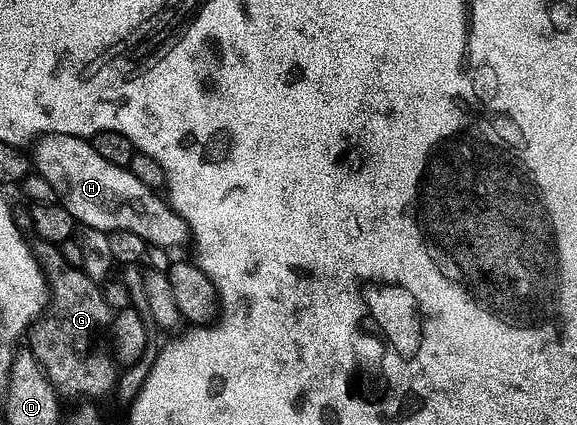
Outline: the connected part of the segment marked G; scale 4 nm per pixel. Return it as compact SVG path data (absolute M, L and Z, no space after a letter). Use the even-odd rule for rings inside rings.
M35 239L32 244L36 262L46 275L48 289L48 311L37 324L33 325L28 336L28 348L33 352L44 374L50 380L59 397L83 396L86 402L98 402L101 396L110 396L115 391L120 375L119 365L116 363L111 349L98 348L107 343L110 329L114 323L115 313L112 312L105 301L103 285L92 282L88 274L76 266L71 266L68 258L64 258L61 247L49 244L43 240Z

